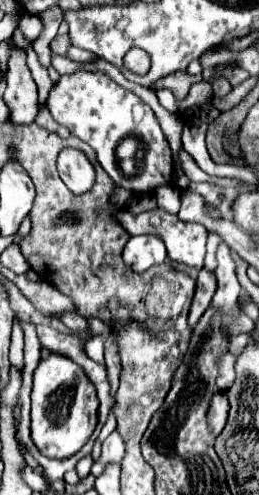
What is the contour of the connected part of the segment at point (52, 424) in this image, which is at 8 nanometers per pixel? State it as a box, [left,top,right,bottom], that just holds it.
[31,355,97,459]

